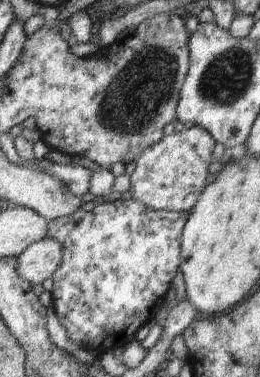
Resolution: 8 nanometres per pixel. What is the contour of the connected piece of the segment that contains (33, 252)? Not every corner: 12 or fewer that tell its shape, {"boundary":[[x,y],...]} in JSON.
{"boundary":[[55,239],[33,243],[17,257],[17,275],[43,284],[61,264]]}

